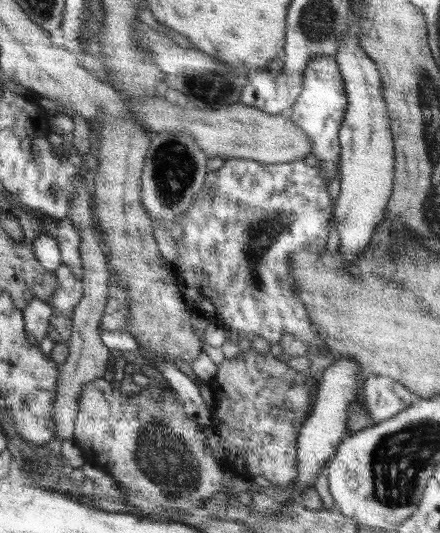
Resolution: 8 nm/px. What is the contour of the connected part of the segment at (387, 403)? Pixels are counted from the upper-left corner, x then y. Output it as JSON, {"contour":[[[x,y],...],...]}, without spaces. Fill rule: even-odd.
{"contour":[[[369,375],[365,380],[365,390],[365,411],[373,419],[371,425],[395,416],[415,400],[408,388],[388,376]]]}

